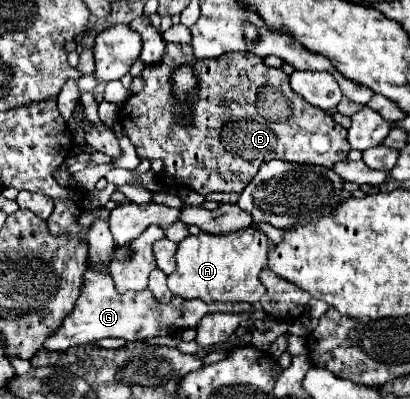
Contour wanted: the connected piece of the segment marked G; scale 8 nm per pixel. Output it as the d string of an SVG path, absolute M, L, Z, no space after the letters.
M87 268L85 270L85 288L81 290L81 296L73 308L73 312L63 320L61 328L57 334L49 336L45 342L47 350L57 350L63 352L71 346L79 344L89 344L101 338L123 338L125 342L135 342L135 340L149 340L155 336L165 336L165 334L179 334L179 330L185 328L197 328L203 316L211 312L227 312L227 314L243 314L249 312L251 306L243 302L203 302L203 300L185 300L181 296L173 296L169 304L159 302L149 288L139 290L139 292L117 292L113 286L113 280L105 270L97 272Z

